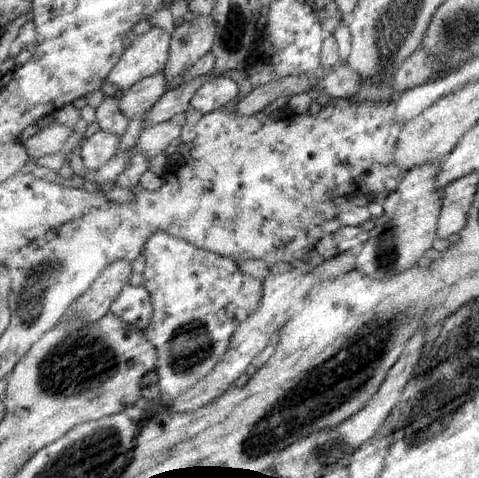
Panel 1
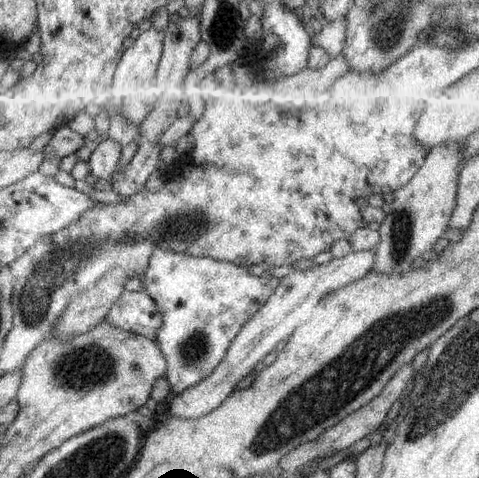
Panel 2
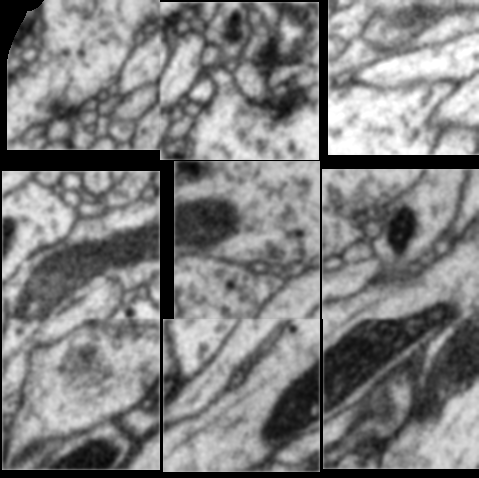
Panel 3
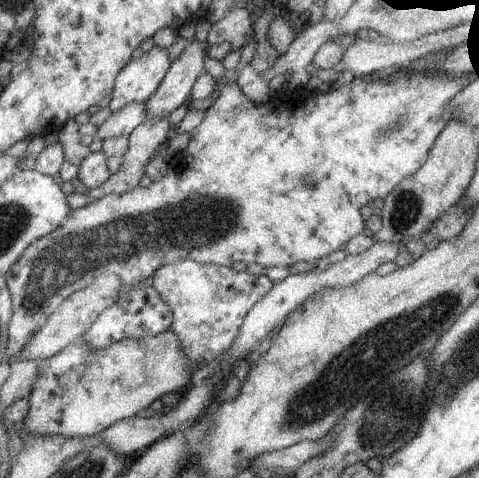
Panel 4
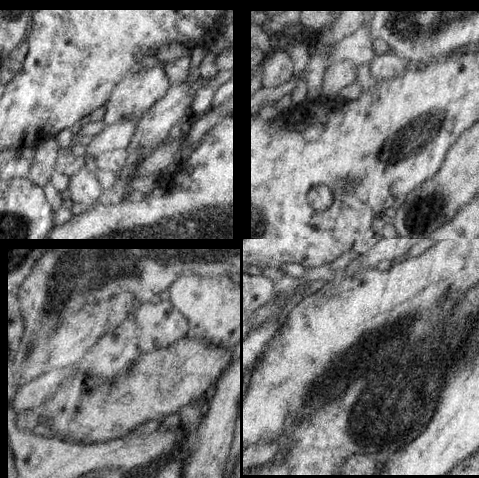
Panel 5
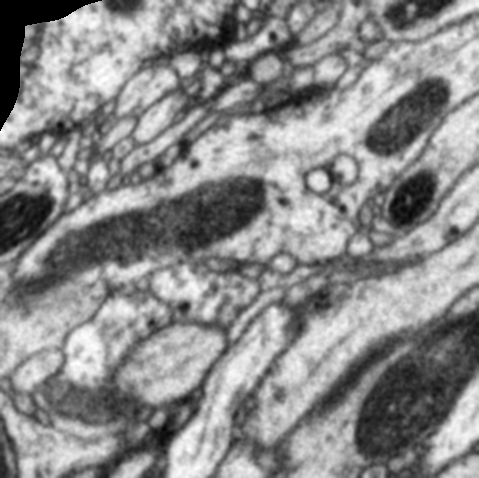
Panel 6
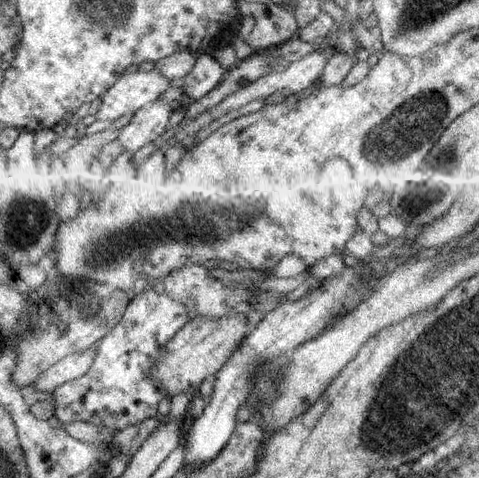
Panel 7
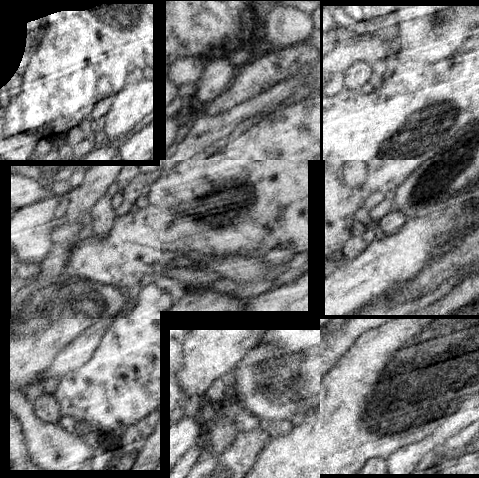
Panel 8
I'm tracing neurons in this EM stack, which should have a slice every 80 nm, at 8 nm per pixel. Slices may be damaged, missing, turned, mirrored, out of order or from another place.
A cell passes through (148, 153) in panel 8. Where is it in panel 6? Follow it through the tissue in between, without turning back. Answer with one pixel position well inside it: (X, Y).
(158, 119)

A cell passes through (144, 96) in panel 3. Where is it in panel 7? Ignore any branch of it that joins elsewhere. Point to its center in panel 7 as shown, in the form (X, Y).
(88, 149)

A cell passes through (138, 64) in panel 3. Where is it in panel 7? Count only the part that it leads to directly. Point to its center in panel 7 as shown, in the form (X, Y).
(137, 90)

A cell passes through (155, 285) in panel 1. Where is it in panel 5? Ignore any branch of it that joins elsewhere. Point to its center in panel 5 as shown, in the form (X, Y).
(224, 313)

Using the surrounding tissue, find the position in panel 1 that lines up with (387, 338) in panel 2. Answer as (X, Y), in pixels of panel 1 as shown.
(387, 333)

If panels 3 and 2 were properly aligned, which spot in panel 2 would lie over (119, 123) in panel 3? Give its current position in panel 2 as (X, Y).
(120, 132)

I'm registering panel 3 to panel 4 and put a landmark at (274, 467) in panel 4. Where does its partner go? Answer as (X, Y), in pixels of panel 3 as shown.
(277, 460)

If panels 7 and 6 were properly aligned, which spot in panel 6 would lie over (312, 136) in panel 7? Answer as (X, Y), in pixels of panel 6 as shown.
(323, 135)

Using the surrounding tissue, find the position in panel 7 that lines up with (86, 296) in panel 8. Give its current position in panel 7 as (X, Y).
(89, 295)

